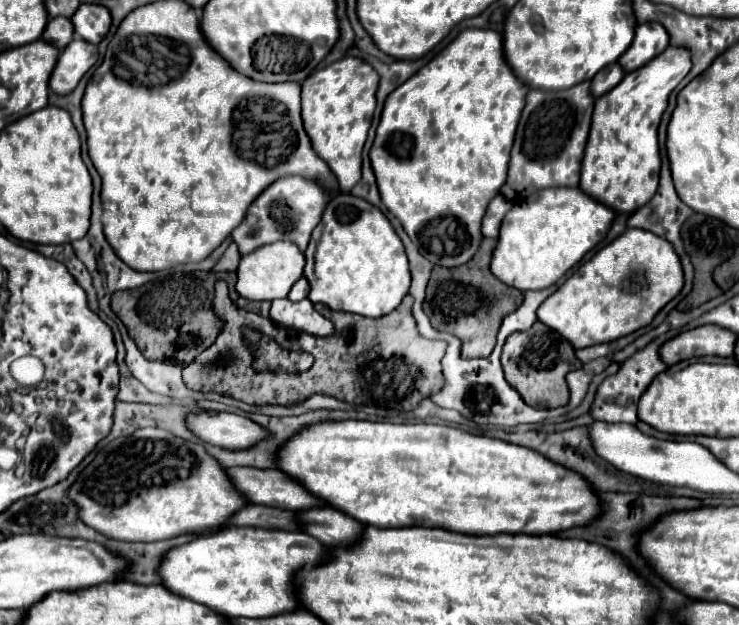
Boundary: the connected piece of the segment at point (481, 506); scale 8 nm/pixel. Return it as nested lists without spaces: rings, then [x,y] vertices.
[[[325,419],[319,423],[311,423],[301,427],[295,435],[291,435],[277,453],[277,469],[285,475],[299,481],[305,489],[311,491],[317,499],[325,501],[327,505],[347,513],[349,517],[355,517],[363,525],[373,527],[409,527],[409,525],[423,525],[423,527],[445,527],[449,531],[467,533],[467,535],[495,535],[495,533],[529,533],[529,535],[545,535],[555,533],[555,529],[569,529],[571,525],[581,525],[595,513],[595,493],[583,481],[581,477],[575,477],[569,469],[563,469],[561,465],[551,465],[551,461],[539,457],[539,453],[531,453],[531,449],[521,449],[519,445],[505,443],[501,439],[471,435],[461,429],[439,425],[439,423],[379,423],[379,421],[359,421],[359,419],[347,419],[347,421],[333,421]]]

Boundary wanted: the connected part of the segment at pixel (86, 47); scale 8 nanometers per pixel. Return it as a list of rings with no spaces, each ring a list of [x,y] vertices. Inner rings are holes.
[[[73,39],[61,53],[55,63],[55,69],[49,79],[49,87],[57,95],[67,95],[71,93],[79,79],[89,71],[89,67],[97,61],[97,47],[83,41],[83,39]]]

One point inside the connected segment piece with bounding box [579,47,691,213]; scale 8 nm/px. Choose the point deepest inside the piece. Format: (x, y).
(620, 169)

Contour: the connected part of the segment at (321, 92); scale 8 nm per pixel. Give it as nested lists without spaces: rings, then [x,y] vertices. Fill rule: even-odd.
[[[343,57],[313,75],[301,85],[303,125],[315,153],[331,167],[341,191],[349,191],[361,179],[361,151],[375,111],[379,75],[357,57]]]

